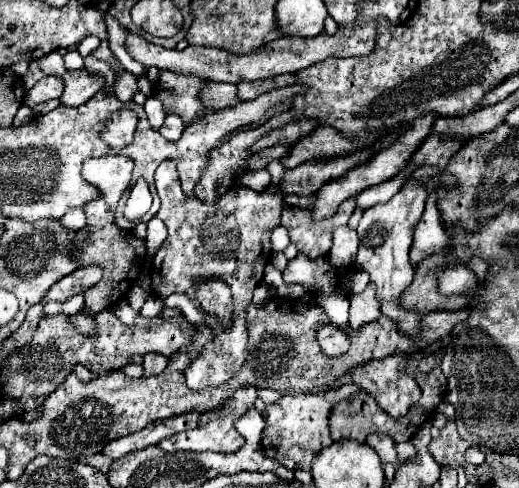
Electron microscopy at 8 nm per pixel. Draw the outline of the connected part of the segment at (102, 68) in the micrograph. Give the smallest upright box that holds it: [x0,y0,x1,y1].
[83,54,117,92]

